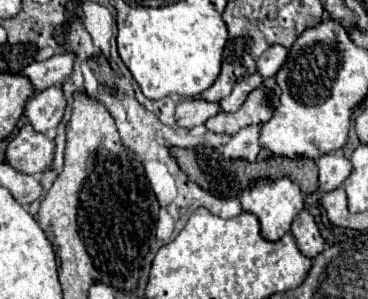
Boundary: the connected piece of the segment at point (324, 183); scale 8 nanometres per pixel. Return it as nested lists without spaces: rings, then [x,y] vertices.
[[[326,153],[318,159],[318,169],[320,169],[320,179],[318,179],[320,191],[326,193],[326,191],[332,191],[344,183],[344,179],[352,171],[352,163],[342,155]]]

